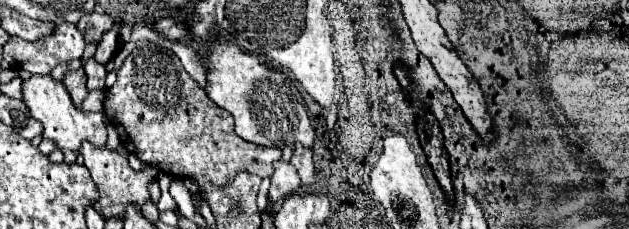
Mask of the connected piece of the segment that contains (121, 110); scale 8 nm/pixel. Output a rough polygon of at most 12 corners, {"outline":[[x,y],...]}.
{"outline":[[136,44],[104,114],[146,165],[226,186],[280,148],[236,136],[170,48]]}

